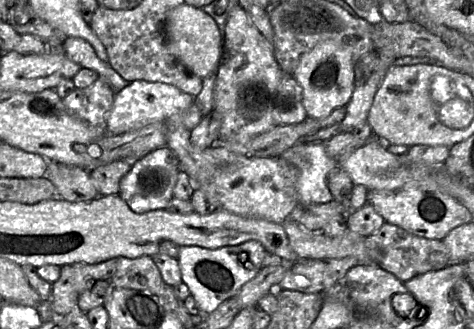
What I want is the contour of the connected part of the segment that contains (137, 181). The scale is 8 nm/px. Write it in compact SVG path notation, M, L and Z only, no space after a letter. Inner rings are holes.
M167 145L159 147L144 158L132 163L130 171L120 182L118 195L136 213L165 209L174 197L173 190L180 171L180 161L176 151Z

